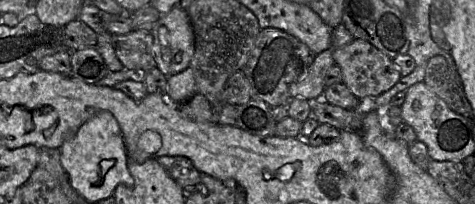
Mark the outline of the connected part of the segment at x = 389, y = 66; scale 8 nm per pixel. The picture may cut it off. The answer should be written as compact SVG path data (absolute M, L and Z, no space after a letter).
M353 39L350 43L334 48L333 59L339 65L342 82L359 99L373 98L393 87L402 77L393 59L363 39Z

